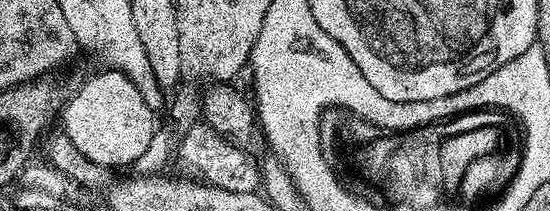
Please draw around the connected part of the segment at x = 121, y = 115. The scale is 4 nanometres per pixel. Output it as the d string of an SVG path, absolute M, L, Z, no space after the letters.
M112 69L102 72L102 75L91 76L74 95L72 92L68 96L63 108L63 134L69 138L71 145L75 145L75 149L79 149L79 153L83 153L83 157L95 161L95 165L103 165L110 169L128 168L144 153L147 145L151 145L151 137L155 130L155 113L149 108L147 101L143 101L143 93L139 93L139 89L125 74Z

